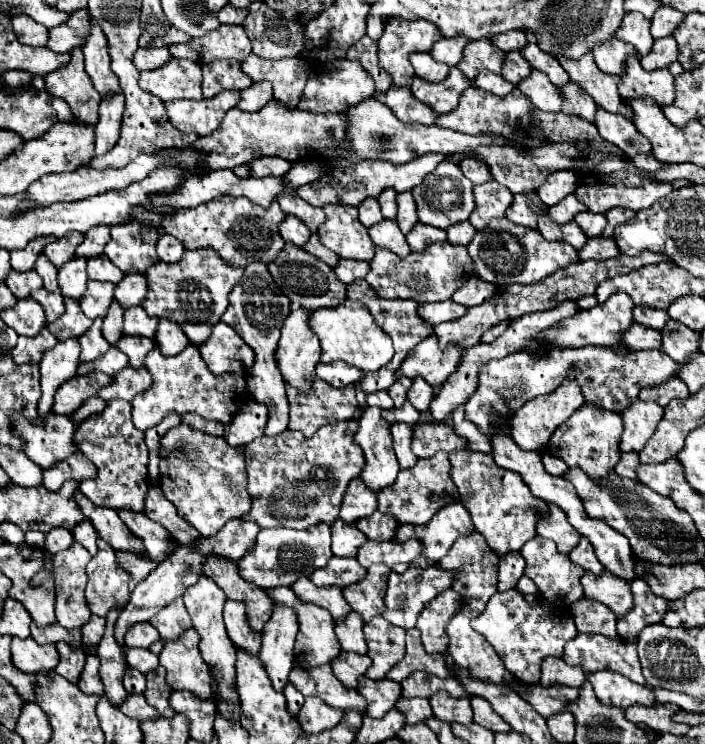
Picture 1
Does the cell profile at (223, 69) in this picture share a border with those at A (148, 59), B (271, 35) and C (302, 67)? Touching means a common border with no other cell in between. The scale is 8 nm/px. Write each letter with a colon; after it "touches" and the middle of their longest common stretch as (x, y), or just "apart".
A: apart
B: apart
C: touches (245, 73)

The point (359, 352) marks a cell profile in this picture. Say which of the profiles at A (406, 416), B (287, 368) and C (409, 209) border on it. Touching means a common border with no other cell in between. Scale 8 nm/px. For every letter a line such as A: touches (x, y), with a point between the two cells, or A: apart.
A: apart
B: touches (315, 334)
C: apart

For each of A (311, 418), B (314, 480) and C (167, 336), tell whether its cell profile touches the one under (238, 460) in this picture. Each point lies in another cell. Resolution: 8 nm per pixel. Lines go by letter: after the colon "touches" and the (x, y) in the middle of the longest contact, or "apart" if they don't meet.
A: apart
B: touches (247, 481)
C: apart

